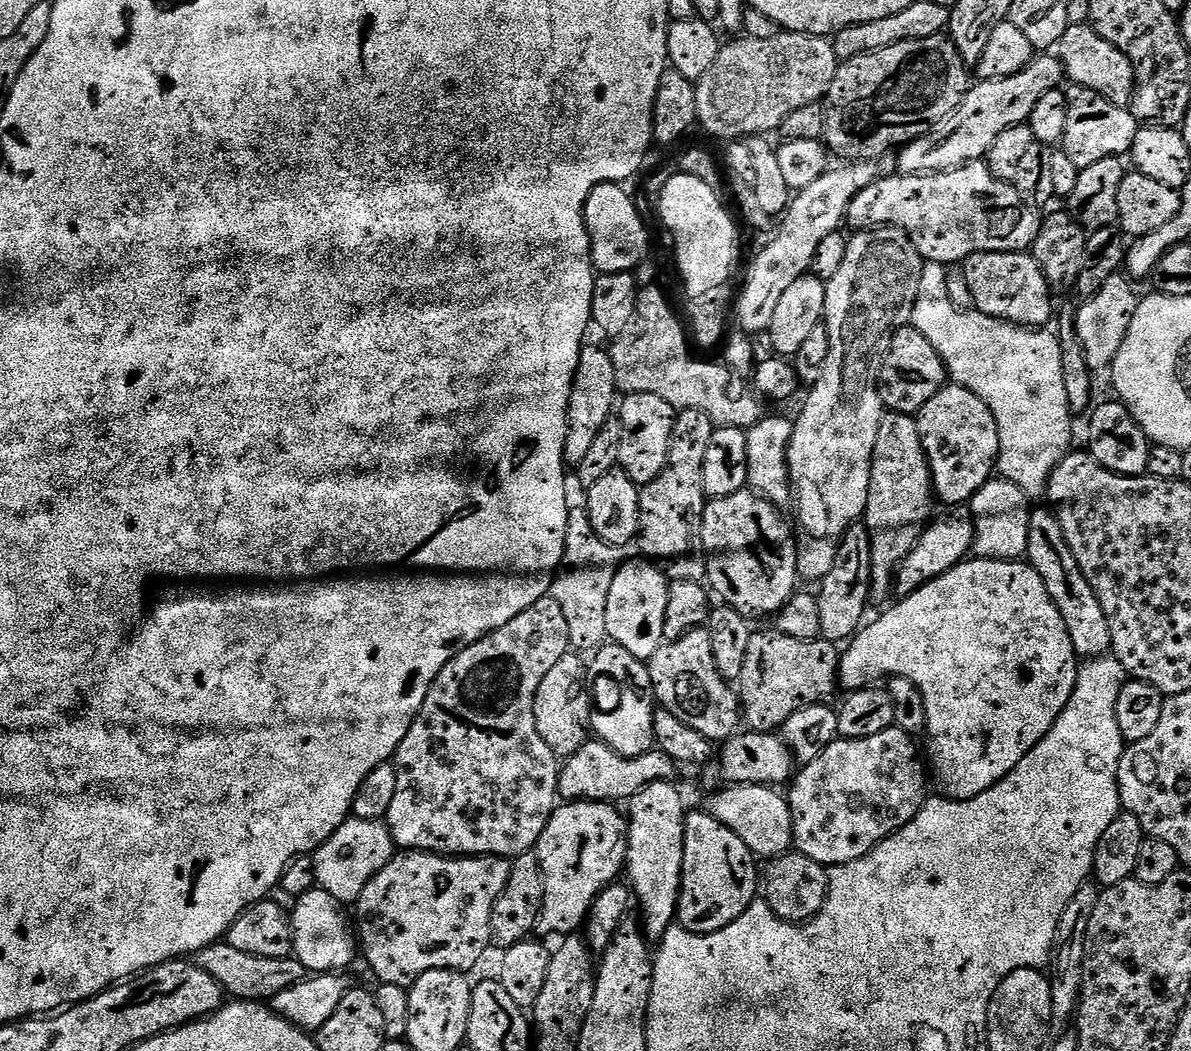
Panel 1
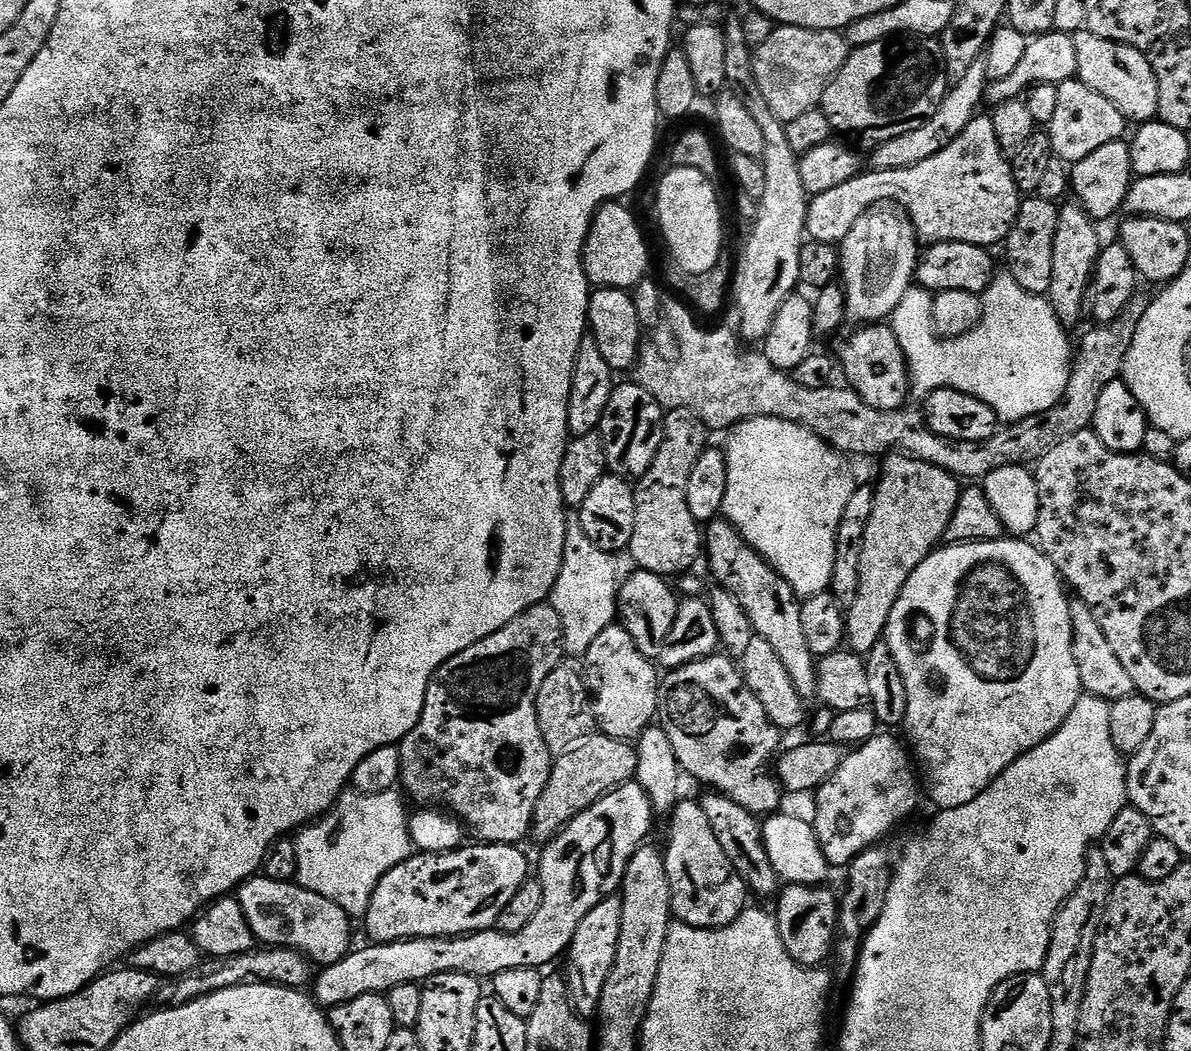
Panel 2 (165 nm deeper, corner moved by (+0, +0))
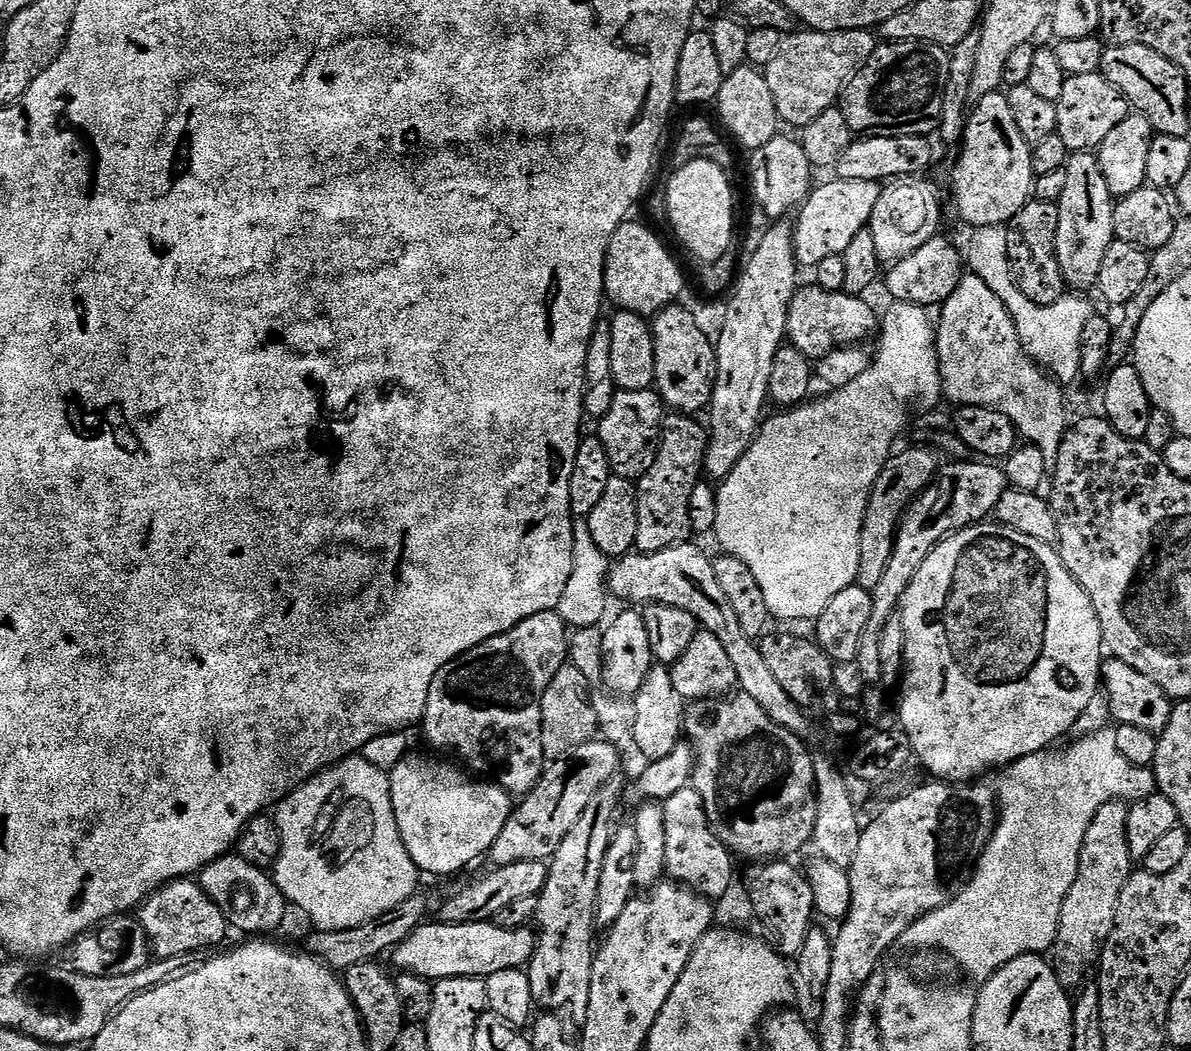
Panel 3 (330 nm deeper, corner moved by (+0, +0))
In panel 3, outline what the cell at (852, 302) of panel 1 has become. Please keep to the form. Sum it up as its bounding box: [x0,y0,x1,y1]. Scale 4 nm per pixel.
[867,175,940,262]

